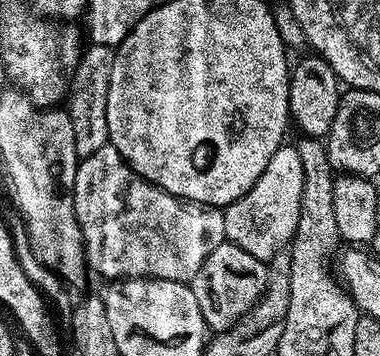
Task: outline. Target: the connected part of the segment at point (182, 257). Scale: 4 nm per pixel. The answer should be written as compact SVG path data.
M111 143L105 144L103 150L95 150L95 154L84 157L77 165L75 174L75 186L73 187L73 197L75 198L75 218L79 222L79 230L83 234L85 243L85 260L89 263L90 269L101 276L106 276L106 281L120 282L126 278L148 278L150 280L174 280L180 284L189 284L199 274L199 266L207 262L207 254L215 250L215 246L226 243L225 227L223 226L224 211L213 207L211 204L200 204L194 200L185 200L181 196L172 196L170 192L164 192L159 186L144 180L132 166L115 150Z

